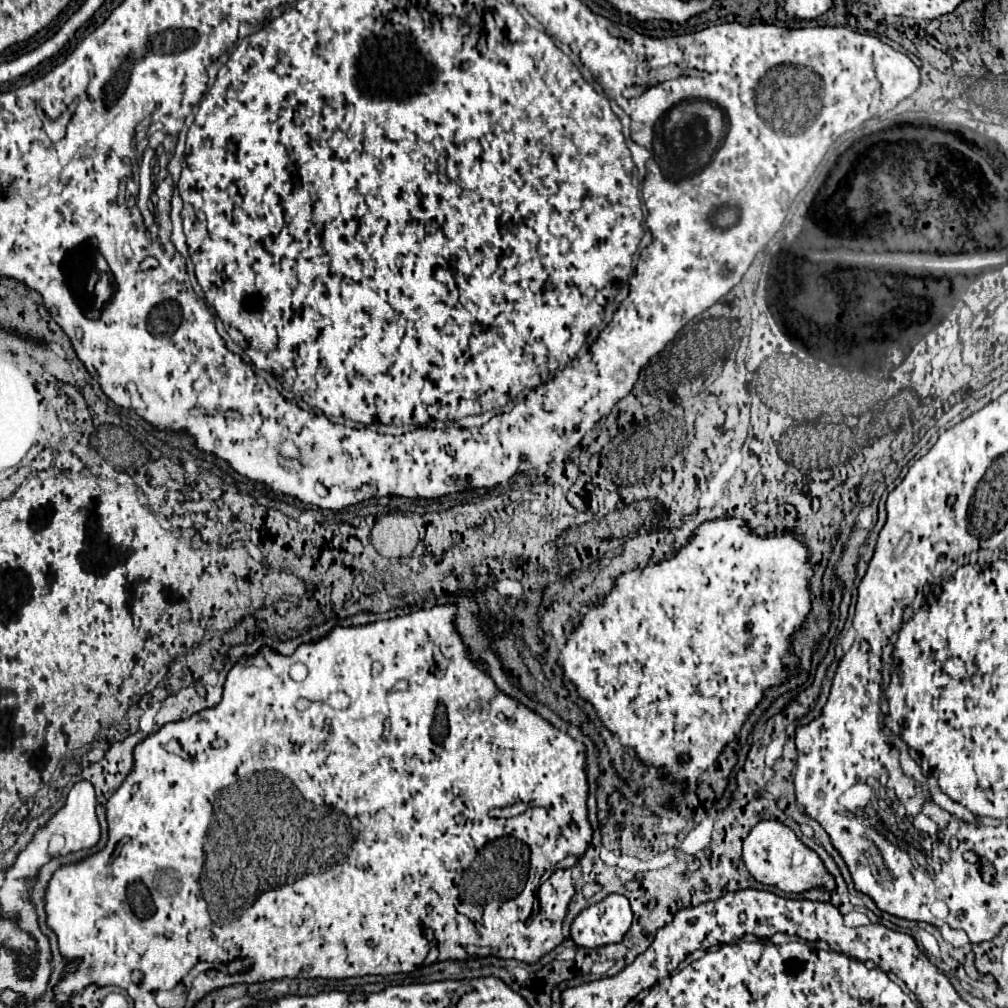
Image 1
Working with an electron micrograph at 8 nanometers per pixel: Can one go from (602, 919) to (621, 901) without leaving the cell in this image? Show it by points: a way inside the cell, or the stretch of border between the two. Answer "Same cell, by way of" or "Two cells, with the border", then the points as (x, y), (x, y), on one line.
Same cell, by way of (606, 917), (615, 905)

